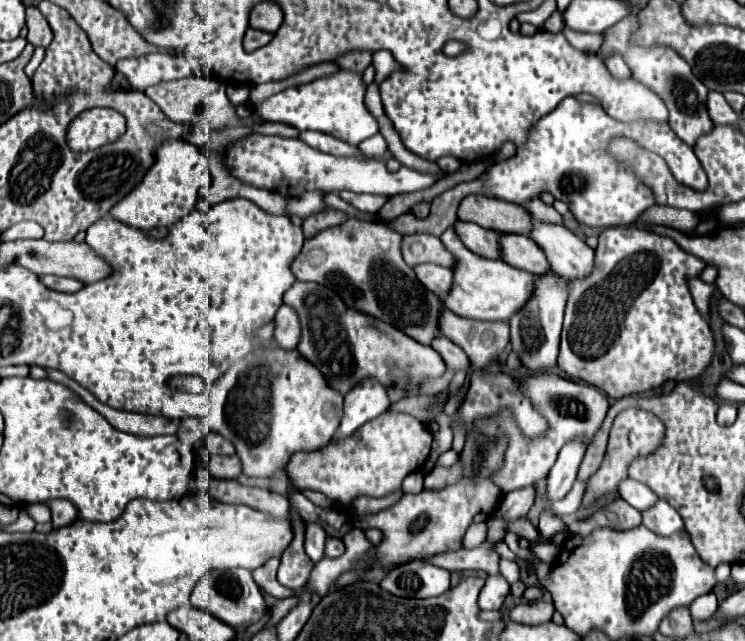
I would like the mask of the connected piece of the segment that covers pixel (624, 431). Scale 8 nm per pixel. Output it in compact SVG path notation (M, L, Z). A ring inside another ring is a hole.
M629 408L625 412L621 412L611 428L611 436L609 436L609 446L607 446L607 456L605 462L601 464L601 468L589 478L589 486L583 498L583 506L589 506L595 498L599 498L601 494L607 492L615 492L617 484L621 480L627 478L627 466L633 458L637 456L645 456L651 454L663 440L663 424L659 422L659 418L651 416L645 410L637 410L637 408Z

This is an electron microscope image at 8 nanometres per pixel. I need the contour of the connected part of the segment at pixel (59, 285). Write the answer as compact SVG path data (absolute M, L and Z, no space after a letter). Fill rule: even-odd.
M43 276L41 282L49 288L49 290L57 290L57 292L77 292L83 288L83 282L75 280L75 278L59 278L59 276Z

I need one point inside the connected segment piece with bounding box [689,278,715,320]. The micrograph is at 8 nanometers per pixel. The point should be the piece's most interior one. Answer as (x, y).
(701, 292)

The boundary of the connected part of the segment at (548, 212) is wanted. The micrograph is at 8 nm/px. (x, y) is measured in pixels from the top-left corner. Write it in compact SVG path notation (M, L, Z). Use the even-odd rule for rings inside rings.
M533 198L533 200L529 200L529 202L523 204L523 206L527 206L527 212L531 212L531 216L533 216L535 220L539 220L539 222L563 224L561 214L559 214L553 206L547 206L541 198Z

